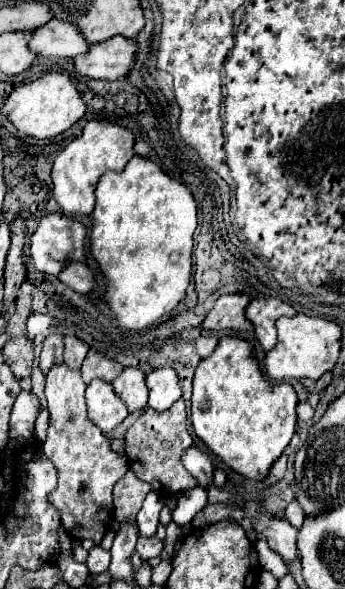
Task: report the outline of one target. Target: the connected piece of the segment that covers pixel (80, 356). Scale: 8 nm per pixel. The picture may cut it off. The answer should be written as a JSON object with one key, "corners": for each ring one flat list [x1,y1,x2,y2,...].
{"corners":[[66,336,64,342,66,342,66,346,64,346,64,364,70,370,80,370,90,346,86,342,78,340,76,336]]}

